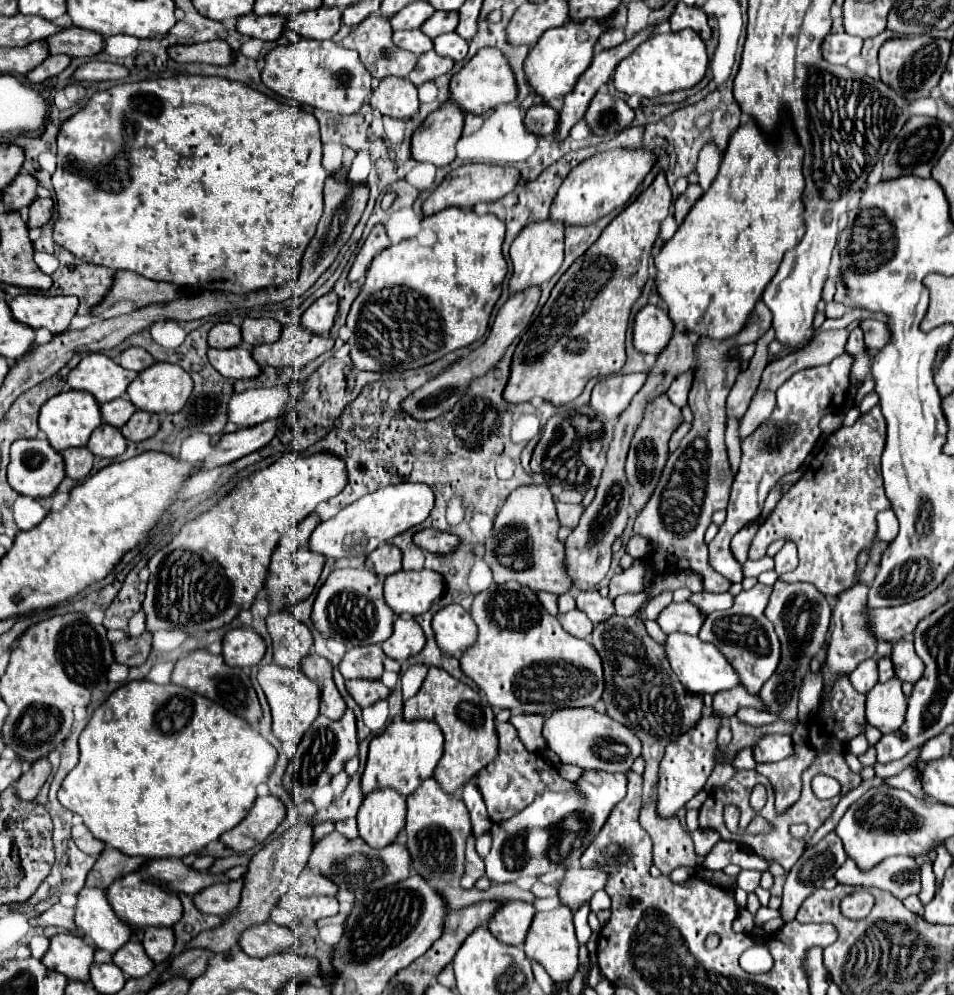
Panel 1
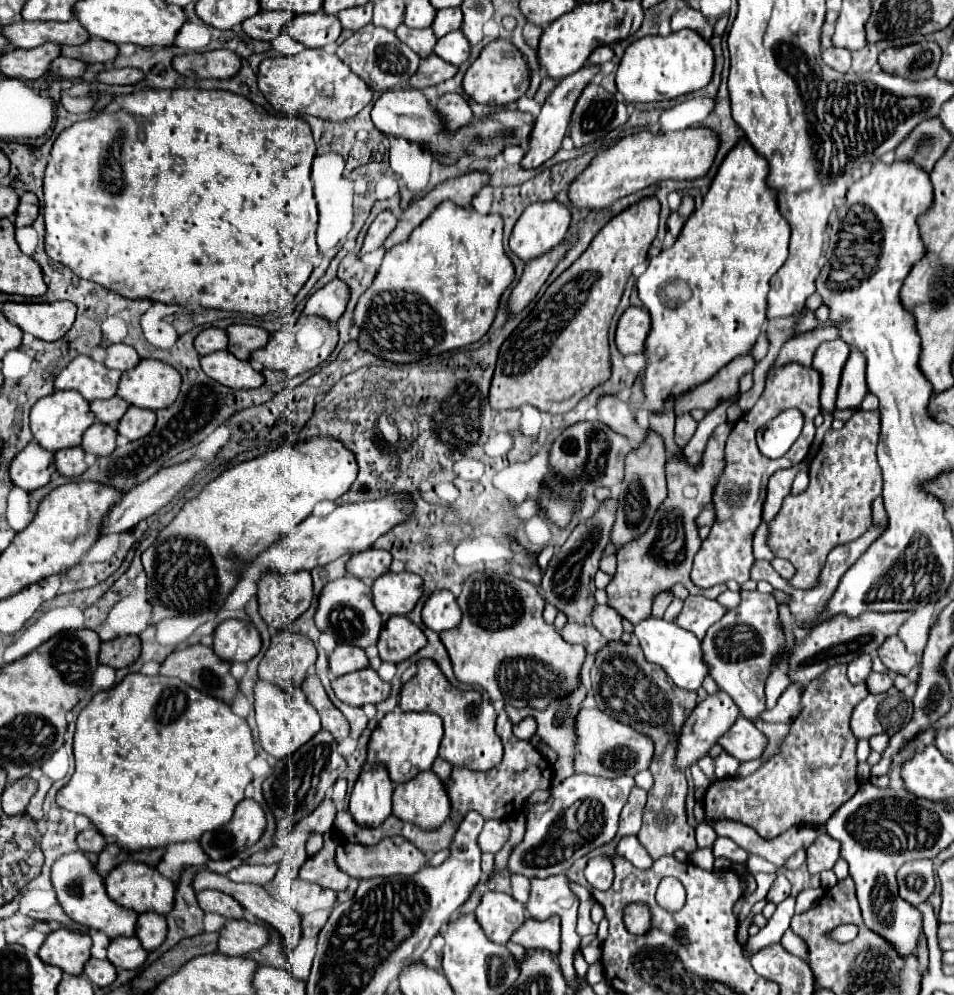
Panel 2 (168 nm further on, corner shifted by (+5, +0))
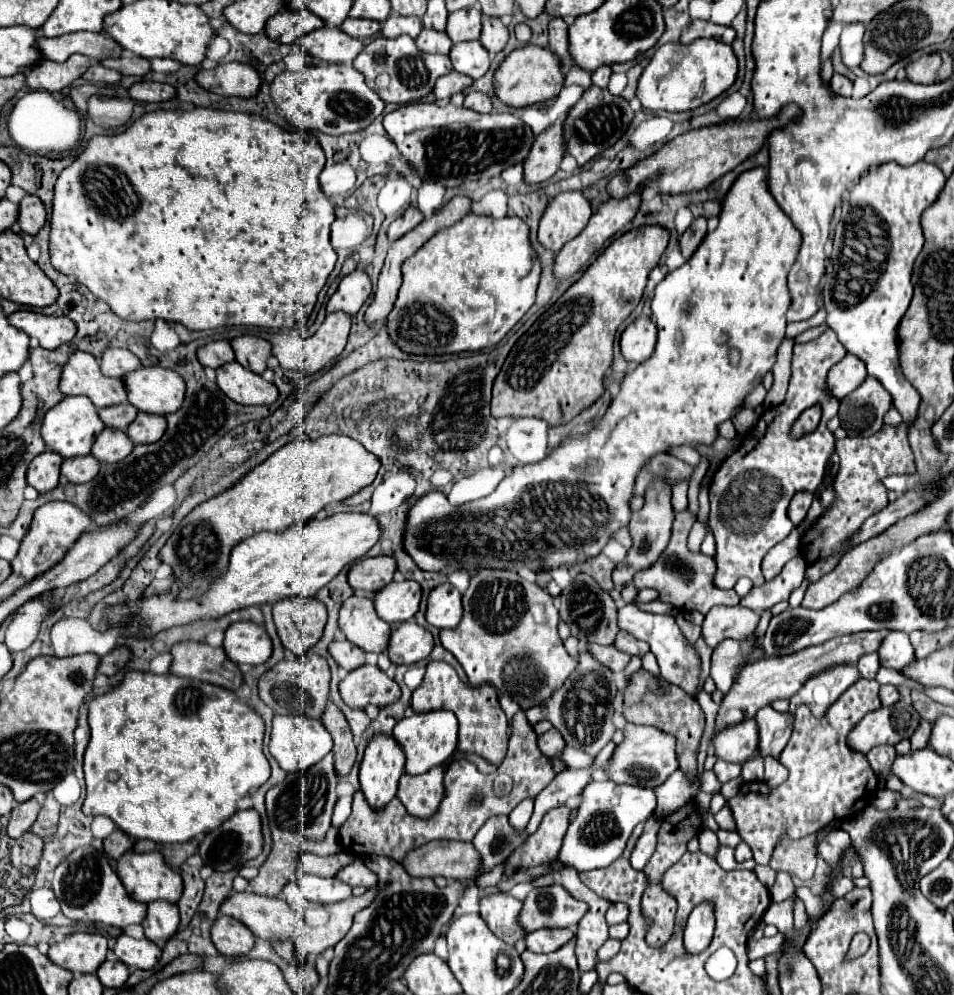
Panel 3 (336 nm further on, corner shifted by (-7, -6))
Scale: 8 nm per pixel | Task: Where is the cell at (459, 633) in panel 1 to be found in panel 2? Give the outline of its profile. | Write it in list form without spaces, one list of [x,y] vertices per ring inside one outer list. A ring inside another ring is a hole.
[[[438,589],[434,591],[424,607],[422,607],[422,621],[426,627],[430,627],[436,633],[442,633],[446,629],[458,627],[462,619],[462,613],[458,609],[456,597],[448,589]]]

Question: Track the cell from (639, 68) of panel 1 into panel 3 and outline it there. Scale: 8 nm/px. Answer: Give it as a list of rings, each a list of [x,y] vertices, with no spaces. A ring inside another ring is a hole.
[[[698,39],[690,45],[682,43],[666,43],[658,47],[650,63],[644,67],[636,97],[640,99],[644,109],[650,111],[690,111],[696,109],[720,93],[724,93],[736,79],[738,63],[730,45],[714,41],[714,39]]]

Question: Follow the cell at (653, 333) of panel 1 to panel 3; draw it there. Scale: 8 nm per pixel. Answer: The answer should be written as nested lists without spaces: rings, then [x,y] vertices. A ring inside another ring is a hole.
[[[642,317],[632,321],[620,337],[624,359],[634,363],[646,361],[652,355],[654,345],[656,345],[656,323]]]

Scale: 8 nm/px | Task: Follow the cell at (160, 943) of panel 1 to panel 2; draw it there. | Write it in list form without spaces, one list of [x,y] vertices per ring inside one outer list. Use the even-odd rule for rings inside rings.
[[[140,915],[136,937],[146,951],[154,951],[166,939],[166,919],[162,915]]]

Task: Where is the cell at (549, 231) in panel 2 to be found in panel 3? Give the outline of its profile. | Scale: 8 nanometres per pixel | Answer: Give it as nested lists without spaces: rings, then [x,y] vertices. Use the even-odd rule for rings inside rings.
[[[582,191],[554,197],[540,219],[538,243],[554,253],[560,251],[564,243],[574,239],[586,227],[590,215],[592,209]]]

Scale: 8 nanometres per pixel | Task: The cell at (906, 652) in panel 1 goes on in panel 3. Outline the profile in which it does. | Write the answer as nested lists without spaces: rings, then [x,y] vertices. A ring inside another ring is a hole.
[[[890,631],[884,637],[882,651],[878,651],[878,655],[880,655],[882,667],[890,667],[898,671],[902,671],[906,665],[910,665],[916,659],[914,647],[904,631]]]

